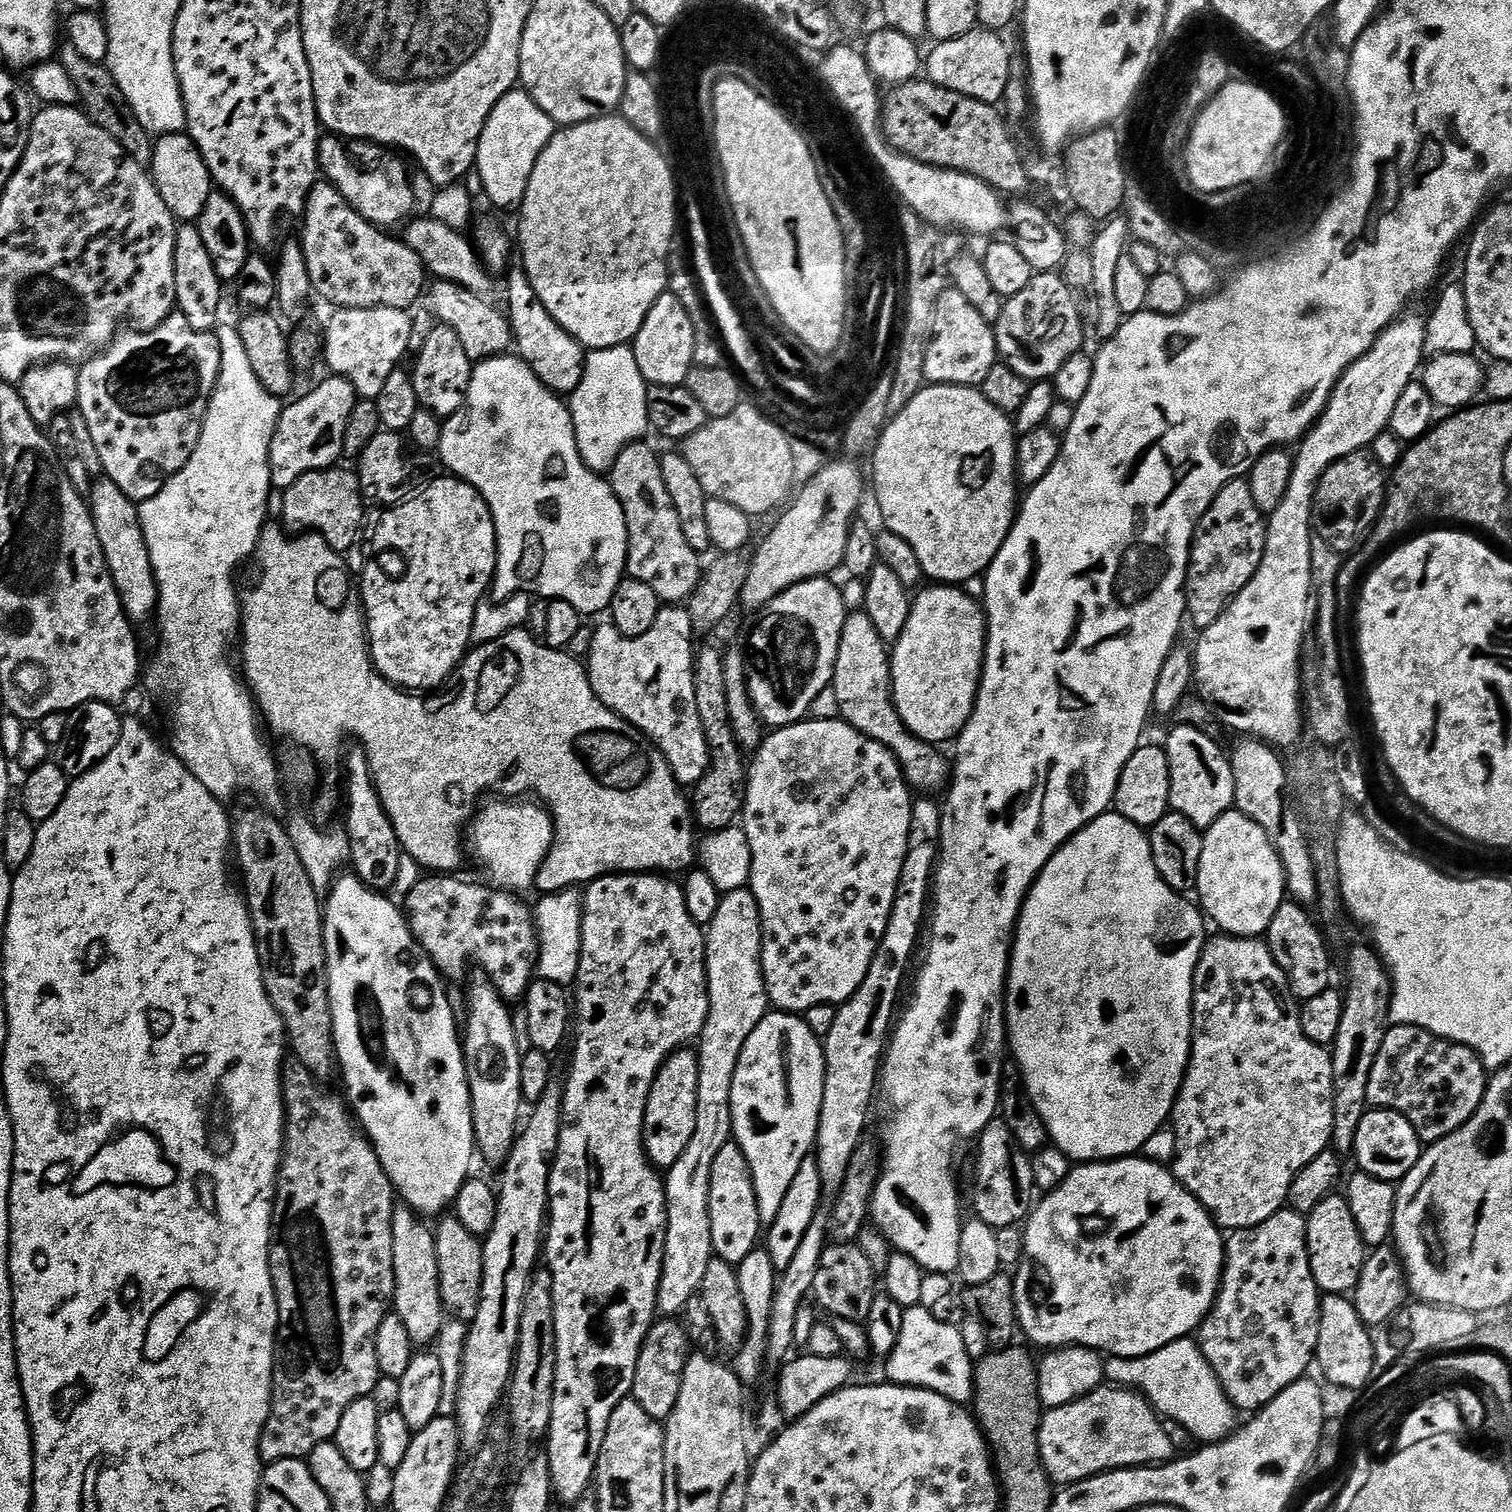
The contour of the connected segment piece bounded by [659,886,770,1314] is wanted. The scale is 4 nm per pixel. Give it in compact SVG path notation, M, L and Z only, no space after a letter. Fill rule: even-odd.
M745 886L720 897L718 914L706 928L708 945L708 1017L698 1037L700 1082L694 1138L690 1146L666 1172L668 1193L668 1238L665 1242L664 1269L661 1271L659 1311L680 1314L701 1291L712 1251L712 1231L708 1199L714 1158L733 1139L732 1079L750 1034L770 1011L768 988L764 985L762 947L764 933L760 903L751 887Z

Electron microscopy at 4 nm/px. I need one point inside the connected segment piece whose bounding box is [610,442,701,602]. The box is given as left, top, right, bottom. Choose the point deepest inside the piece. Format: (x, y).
(657, 553)

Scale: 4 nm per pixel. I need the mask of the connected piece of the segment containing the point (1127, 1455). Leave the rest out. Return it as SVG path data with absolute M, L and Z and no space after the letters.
M1101 1386L1081 1400L1047 1409L1041 1415L1040 1461L1049 1477L1060 1486L1089 1480L1117 1468L1166 1464L1177 1452L1163 1423L1141 1393L1119 1386Z

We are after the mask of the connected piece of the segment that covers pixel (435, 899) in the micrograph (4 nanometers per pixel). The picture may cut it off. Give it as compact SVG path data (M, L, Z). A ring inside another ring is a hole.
M428 874L409 887L412 889L408 892L408 908L406 907L408 929L424 947L425 954L436 965L441 976L449 981L460 980L468 968L468 963L473 960L484 967L483 975L491 980L505 1001L519 1001L537 975L540 942L537 939L537 923L533 909L527 908L520 901L523 899L517 898L513 893L497 890L483 883L467 884L464 880L456 879L460 878L452 874Z

